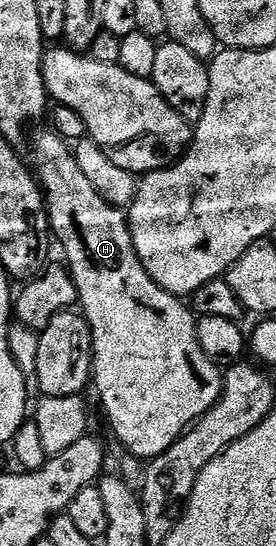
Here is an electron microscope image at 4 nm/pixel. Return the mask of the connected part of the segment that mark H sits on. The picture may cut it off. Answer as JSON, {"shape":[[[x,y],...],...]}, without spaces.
{"shape":[[[54,130],[47,131],[33,138],[31,163],[48,209],[46,223],[64,251],[63,259],[76,283],[79,307],[92,331],[94,388],[96,384],[100,404],[108,415],[108,424],[120,439],[121,446],[141,462],[147,462],[170,450],[177,438],[200,420],[214,402],[218,402],[224,392],[224,378],[221,369],[206,358],[202,346],[198,346],[197,317],[191,307],[181,297],[158,287],[142,266],[134,250],[127,215],[109,204],[105,193],[86,178],[69,141],[63,140]]]}

